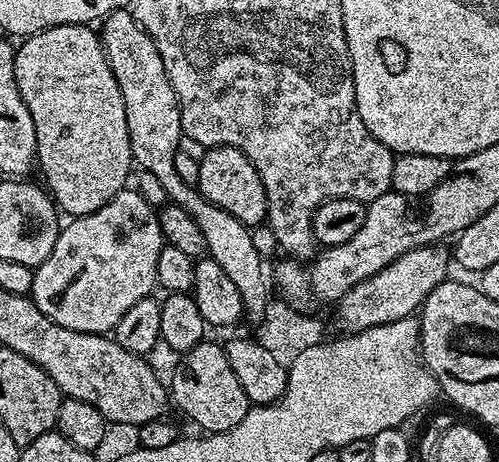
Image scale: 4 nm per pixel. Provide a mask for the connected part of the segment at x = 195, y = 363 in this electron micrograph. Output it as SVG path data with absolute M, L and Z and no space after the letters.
M204 339L197 347L182 354L180 361L183 362L180 363L175 378L169 381L170 396L174 404L175 401L179 404L180 411L185 416L192 417L203 428L200 430L207 433L224 433L237 427L237 423L245 419L252 404L227 358L226 348L222 344L214 345L210 339Z

